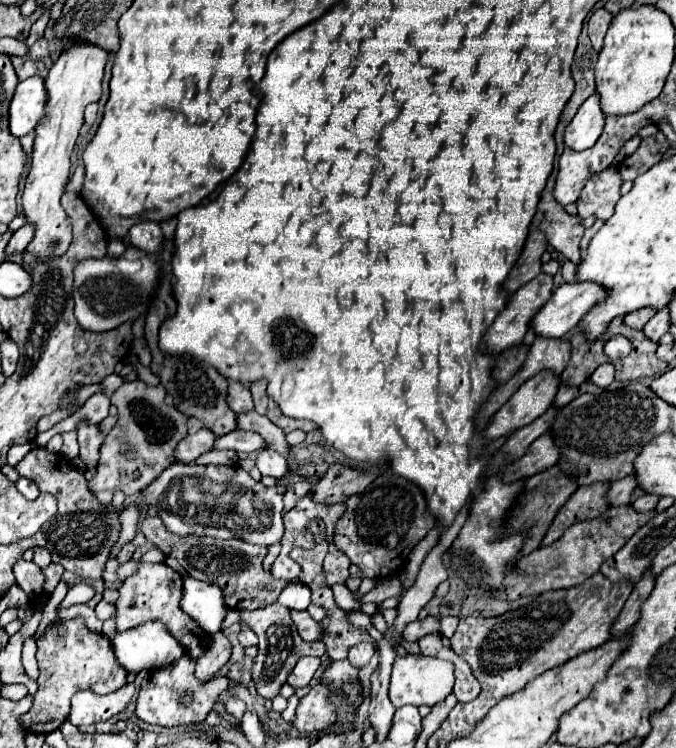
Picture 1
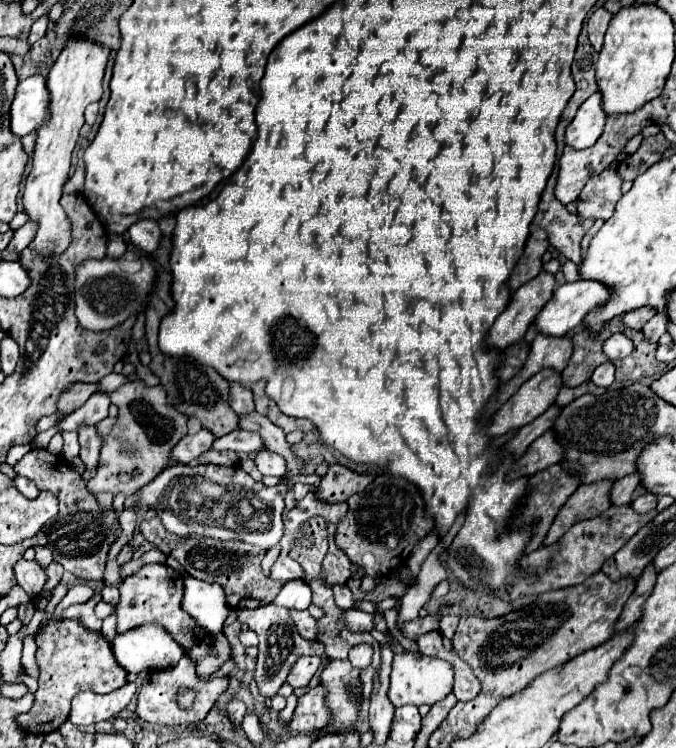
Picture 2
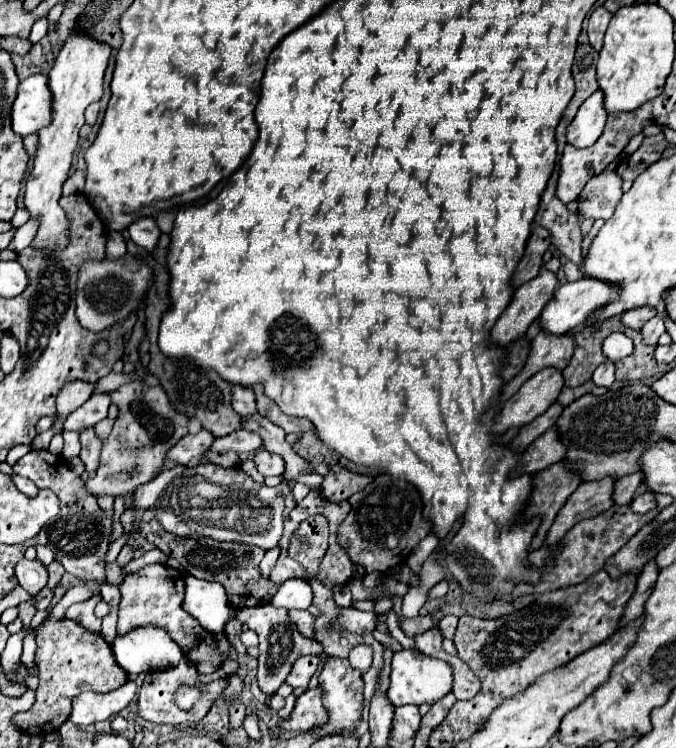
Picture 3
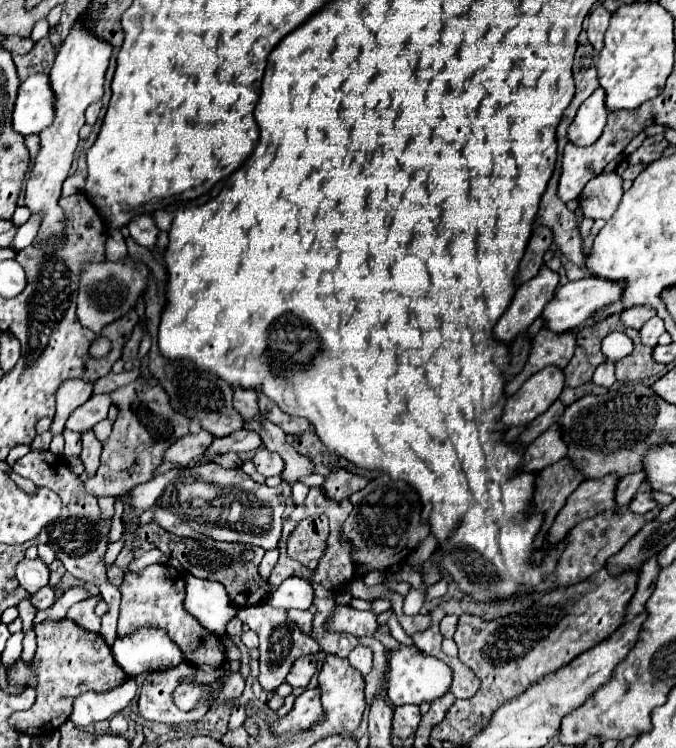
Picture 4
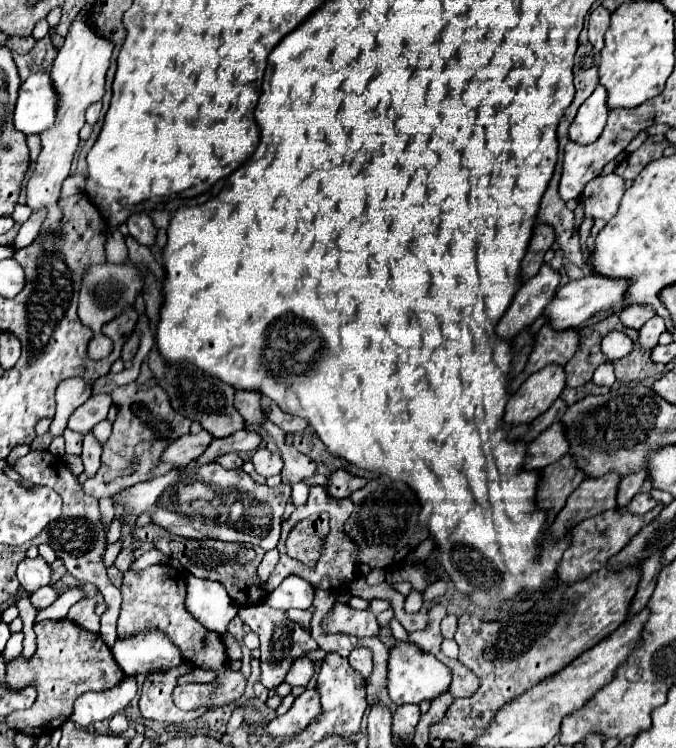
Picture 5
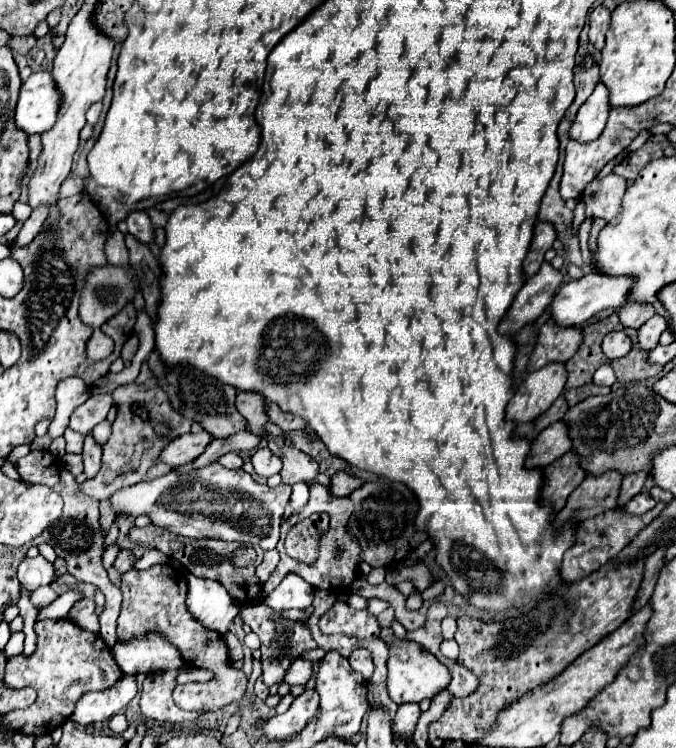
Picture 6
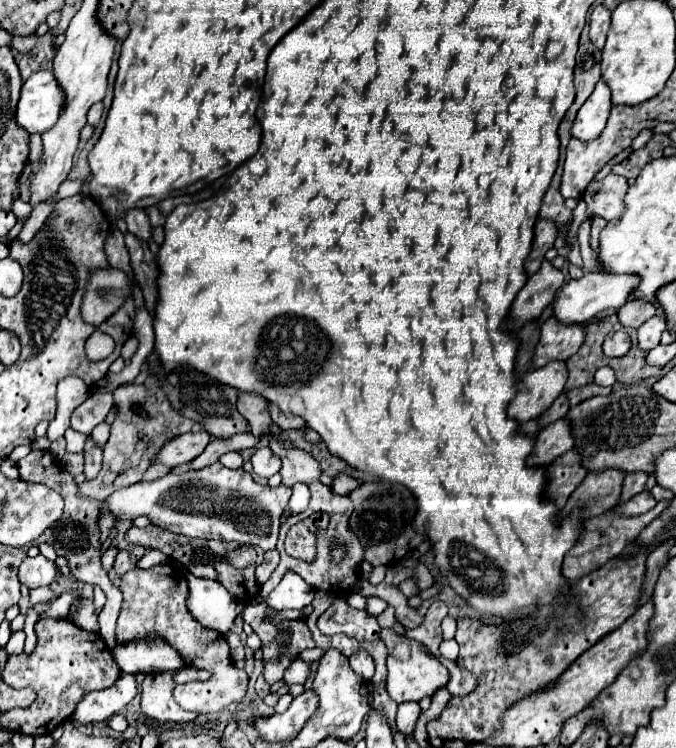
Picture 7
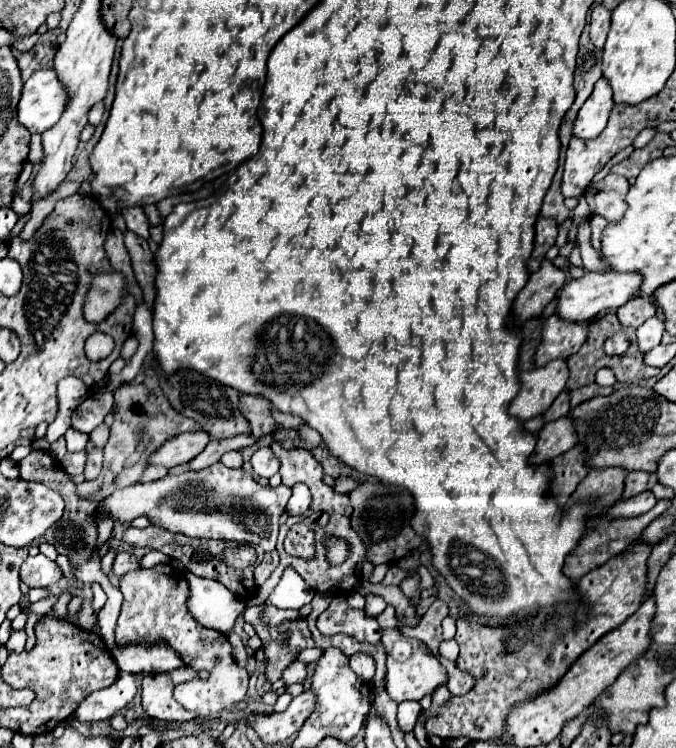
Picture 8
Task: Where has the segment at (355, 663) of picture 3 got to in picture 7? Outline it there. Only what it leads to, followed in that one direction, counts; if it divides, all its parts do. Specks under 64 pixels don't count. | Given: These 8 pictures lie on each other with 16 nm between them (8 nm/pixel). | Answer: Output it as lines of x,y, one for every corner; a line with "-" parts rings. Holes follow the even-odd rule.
364,650
350,656
350,666
356,674
360,674
364,680
370,680
374,676
374,660

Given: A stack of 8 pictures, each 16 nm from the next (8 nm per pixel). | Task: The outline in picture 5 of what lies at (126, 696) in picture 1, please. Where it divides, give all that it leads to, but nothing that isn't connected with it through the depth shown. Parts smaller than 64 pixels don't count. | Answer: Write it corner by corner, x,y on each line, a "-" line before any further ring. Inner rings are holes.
124,676
110,690
86,692
84,696
80,696
80,700
76,700
76,708
70,718
74,724
86,728
94,722
106,720
122,712
134,696
136,696
136,680
132,676

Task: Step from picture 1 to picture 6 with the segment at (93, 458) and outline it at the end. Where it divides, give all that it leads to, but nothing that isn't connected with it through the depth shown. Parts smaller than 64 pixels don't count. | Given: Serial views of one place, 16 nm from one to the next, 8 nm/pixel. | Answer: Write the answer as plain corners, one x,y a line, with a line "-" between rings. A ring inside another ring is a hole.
88,434
84,442
84,474
86,478
94,478
102,464
102,448
94,442
94,438

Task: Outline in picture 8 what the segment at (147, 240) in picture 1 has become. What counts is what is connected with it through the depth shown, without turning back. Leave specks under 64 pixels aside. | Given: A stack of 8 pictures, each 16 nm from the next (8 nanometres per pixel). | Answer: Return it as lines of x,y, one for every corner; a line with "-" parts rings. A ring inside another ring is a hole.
130,206
130,208
122,208
122,218
126,220
126,226
128,230
132,230
134,234
142,236
142,238
148,238
148,218
146,214
142,212
140,206

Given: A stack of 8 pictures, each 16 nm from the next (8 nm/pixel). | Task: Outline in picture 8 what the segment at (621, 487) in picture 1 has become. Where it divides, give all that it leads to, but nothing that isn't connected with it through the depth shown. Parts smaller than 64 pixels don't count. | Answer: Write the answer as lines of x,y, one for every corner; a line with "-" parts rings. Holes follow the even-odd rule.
630,472
626,478
626,488
624,488
624,498
640,494
648,490
648,472

